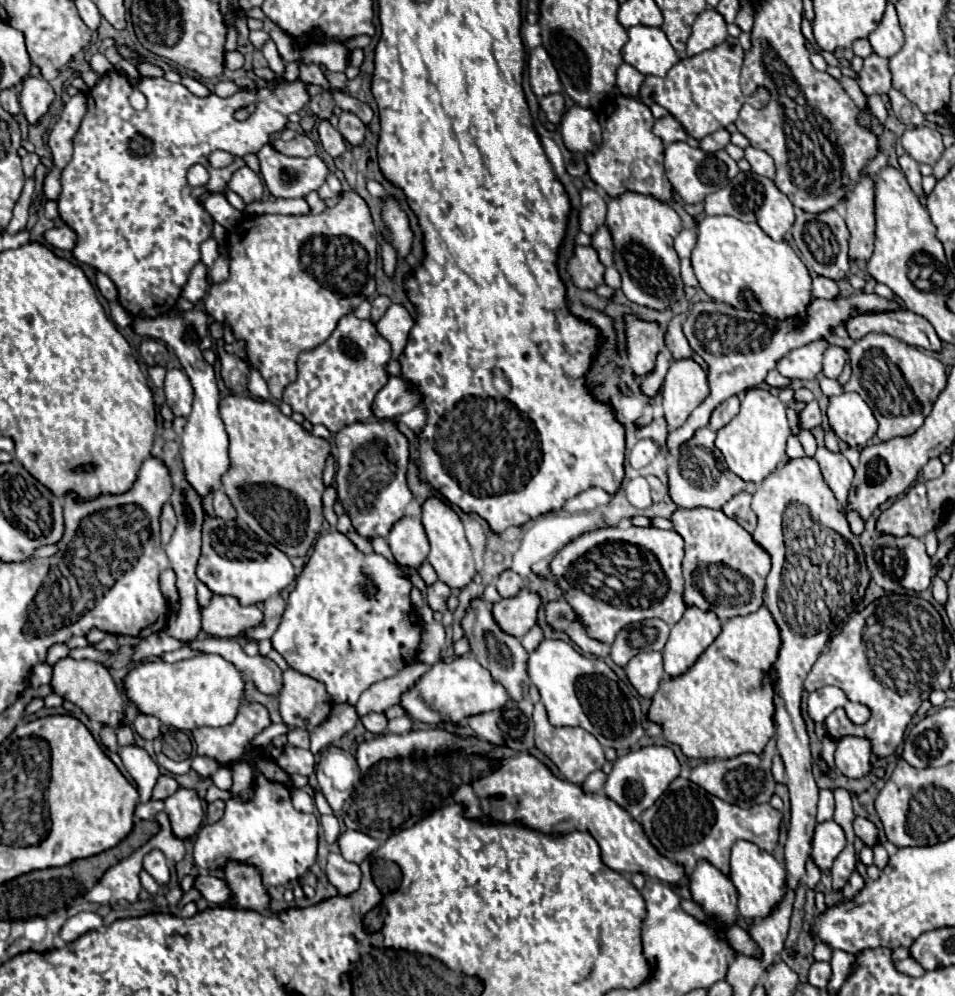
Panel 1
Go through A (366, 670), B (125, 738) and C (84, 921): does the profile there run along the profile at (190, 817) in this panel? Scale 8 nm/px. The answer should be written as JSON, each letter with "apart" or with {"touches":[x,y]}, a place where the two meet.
{"A":"apart","B":"apart","C":"apart"}

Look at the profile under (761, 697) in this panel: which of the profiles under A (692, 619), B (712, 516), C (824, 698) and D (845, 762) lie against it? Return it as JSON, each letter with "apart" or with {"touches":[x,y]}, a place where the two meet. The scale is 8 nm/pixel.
{"A":{"touches":[698,656]},"B":{"touches":[743,615]},"C":"apart","D":"apart"}

